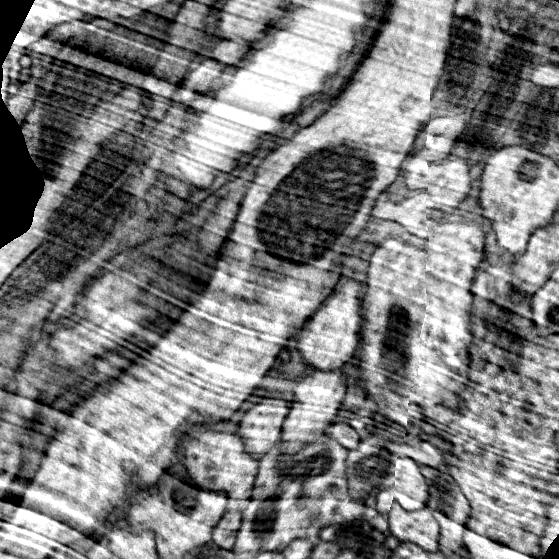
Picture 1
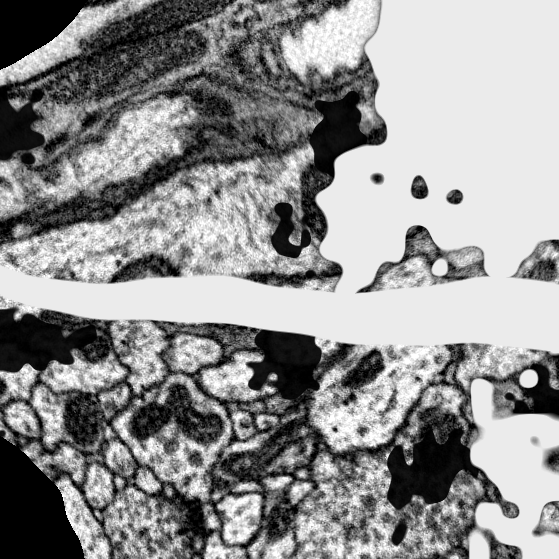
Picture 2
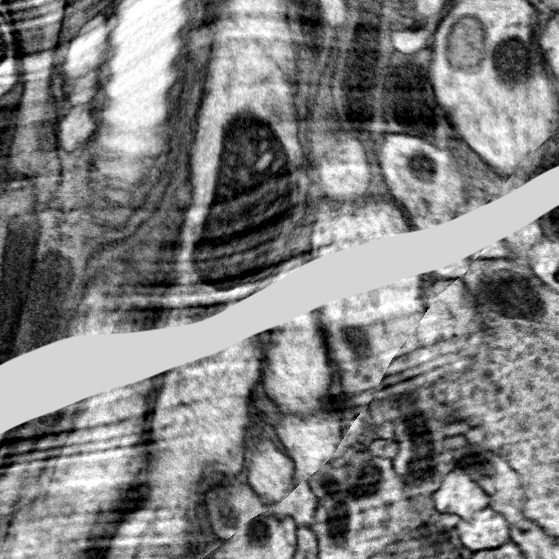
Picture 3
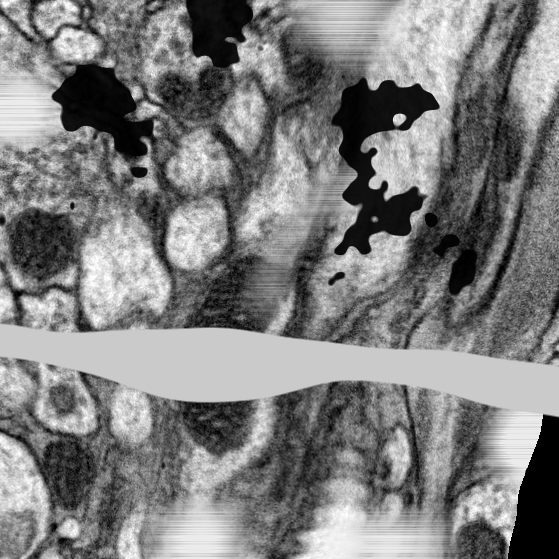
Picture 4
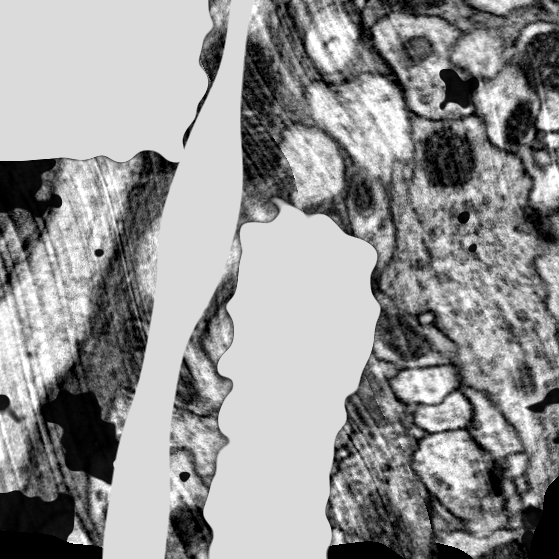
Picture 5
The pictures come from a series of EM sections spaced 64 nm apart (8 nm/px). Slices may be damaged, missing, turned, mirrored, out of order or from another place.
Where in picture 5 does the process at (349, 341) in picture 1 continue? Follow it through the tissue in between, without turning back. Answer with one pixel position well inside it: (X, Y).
(309, 165)

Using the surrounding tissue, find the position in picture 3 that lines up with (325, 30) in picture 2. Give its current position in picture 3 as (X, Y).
(115, 152)

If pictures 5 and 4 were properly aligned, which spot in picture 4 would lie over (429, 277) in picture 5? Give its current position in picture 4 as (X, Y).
(72, 138)

